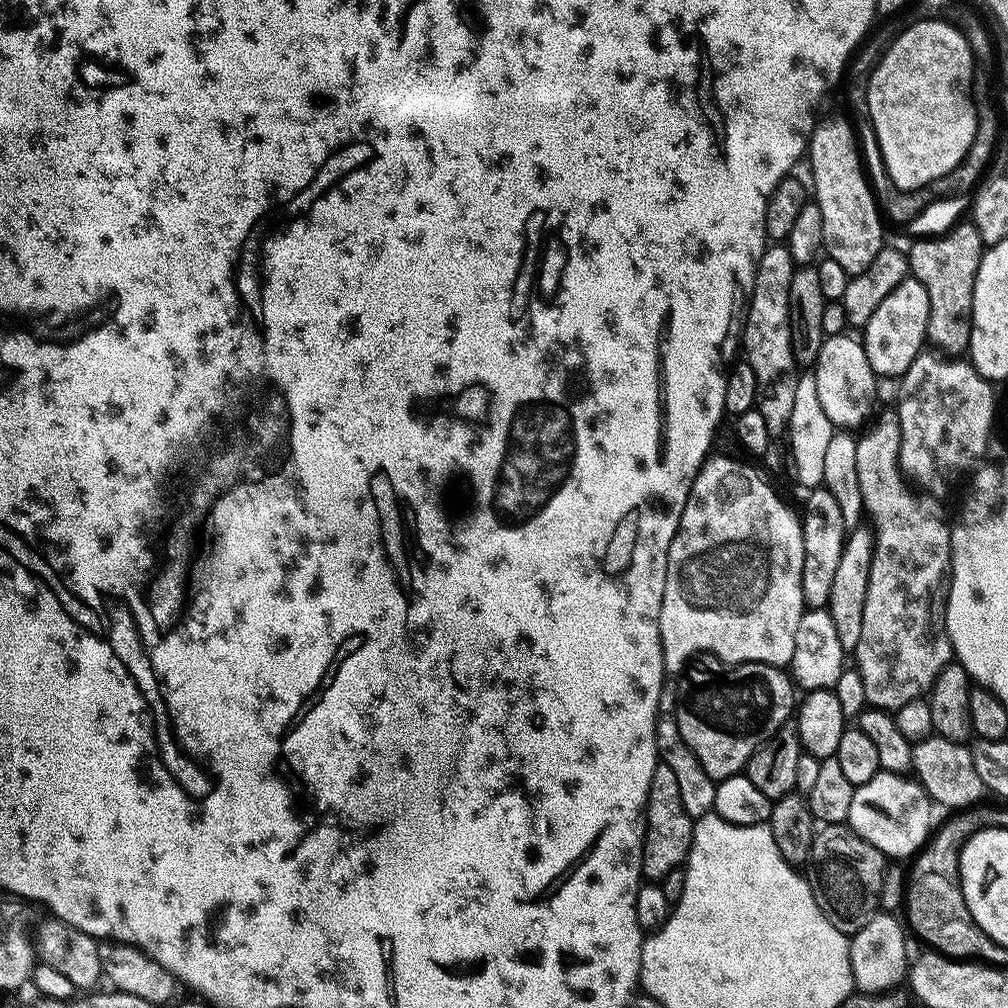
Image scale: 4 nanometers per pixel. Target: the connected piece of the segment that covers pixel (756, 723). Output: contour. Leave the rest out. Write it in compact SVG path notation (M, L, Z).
M737 664L729 667L728 672L724 672L721 676L712 676L709 680L704 680L701 684L696 684L676 705L676 721L678 722L678 730L682 734L682 738L686 742L686 746L690 746L690 750L694 754L694 758L698 758L698 762L702 762L702 770L706 770L706 774L710 774L710 778L717 782L730 778L731 776L743 773L748 767L748 759L754 754L754 750L758 750L761 744L767 742L781 726L789 723L790 717L794 712L794 700L792 704L792 688L793 681L790 679L789 673L783 667L774 664Z

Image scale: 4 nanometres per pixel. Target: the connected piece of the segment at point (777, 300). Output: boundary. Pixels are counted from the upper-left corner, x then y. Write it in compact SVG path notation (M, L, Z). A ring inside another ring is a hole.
M780 242L765 247L760 259L756 261L756 273L750 285L750 295L746 300L746 315L742 325L742 356L754 370L758 378L756 408L766 421L766 426L773 434L780 434L790 422L790 410L794 410L794 390L798 390L798 365L790 342L790 278L794 278L797 263L792 259L790 250Z

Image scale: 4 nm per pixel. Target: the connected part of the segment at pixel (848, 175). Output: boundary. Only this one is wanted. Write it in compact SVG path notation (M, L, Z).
M821 119L817 123L808 142L806 164L808 160L812 167L810 188L814 193L814 202L822 210L823 251L827 259L838 262L838 266L853 277L878 258L886 246L886 240L885 221L862 163L856 129L845 120Z

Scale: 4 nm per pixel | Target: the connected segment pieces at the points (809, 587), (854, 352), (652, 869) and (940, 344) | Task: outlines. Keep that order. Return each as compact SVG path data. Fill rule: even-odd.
M823 486L813 488L807 493L802 511L802 594L804 603L809 609L827 609L830 598L830 586L834 582L834 573L838 570L838 562L842 559L846 529L842 510L834 494Z
M850 336L845 340L830 338L825 341L824 348L825 352L820 363L815 365L814 375L818 386L818 402L822 402L826 418L830 418L834 426L852 426L848 424L860 423L863 425L873 411L872 399L876 396L876 383L878 383L878 377L866 358L863 343L859 339L853 340ZM832 352L836 352L836 356Z
M657 763L654 778L650 778L648 801L644 807L644 849L642 850L643 875L649 881L660 882L670 870L681 867L692 849L693 817L686 814L678 782L670 766Z
M971 222L957 223L943 235L916 238L912 242L906 248L908 271L911 279L926 286L926 298L930 298L927 343L944 354L967 353L972 333L974 282L986 245Z

